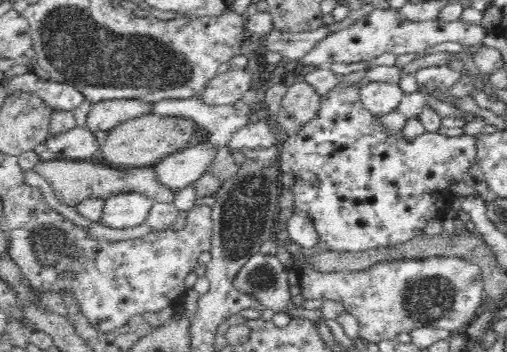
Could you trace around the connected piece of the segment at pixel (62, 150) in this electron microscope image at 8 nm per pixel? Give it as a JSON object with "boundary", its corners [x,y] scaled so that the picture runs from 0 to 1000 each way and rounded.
{"boundary":[[[146,358],[89,395],[91,423],[107,435],[107,455],[178,455],[195,420],[185,375],[170,358]]]}

